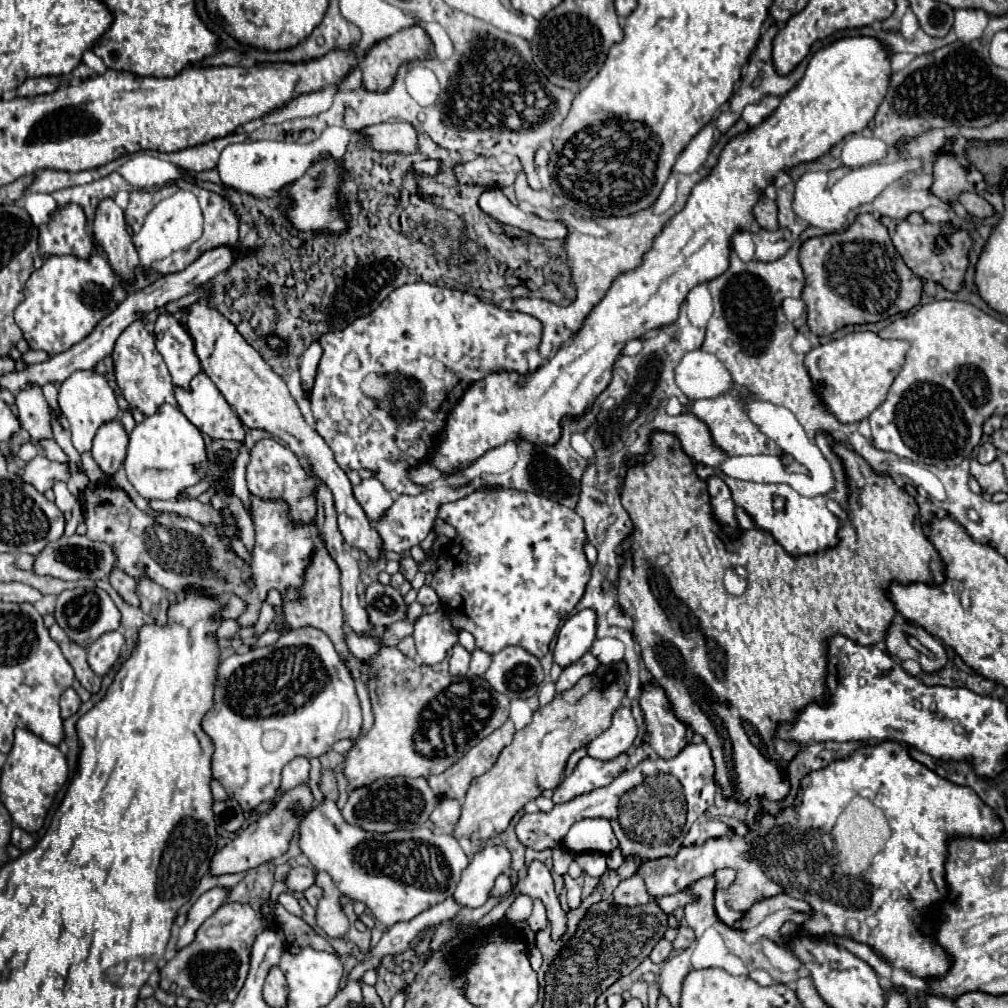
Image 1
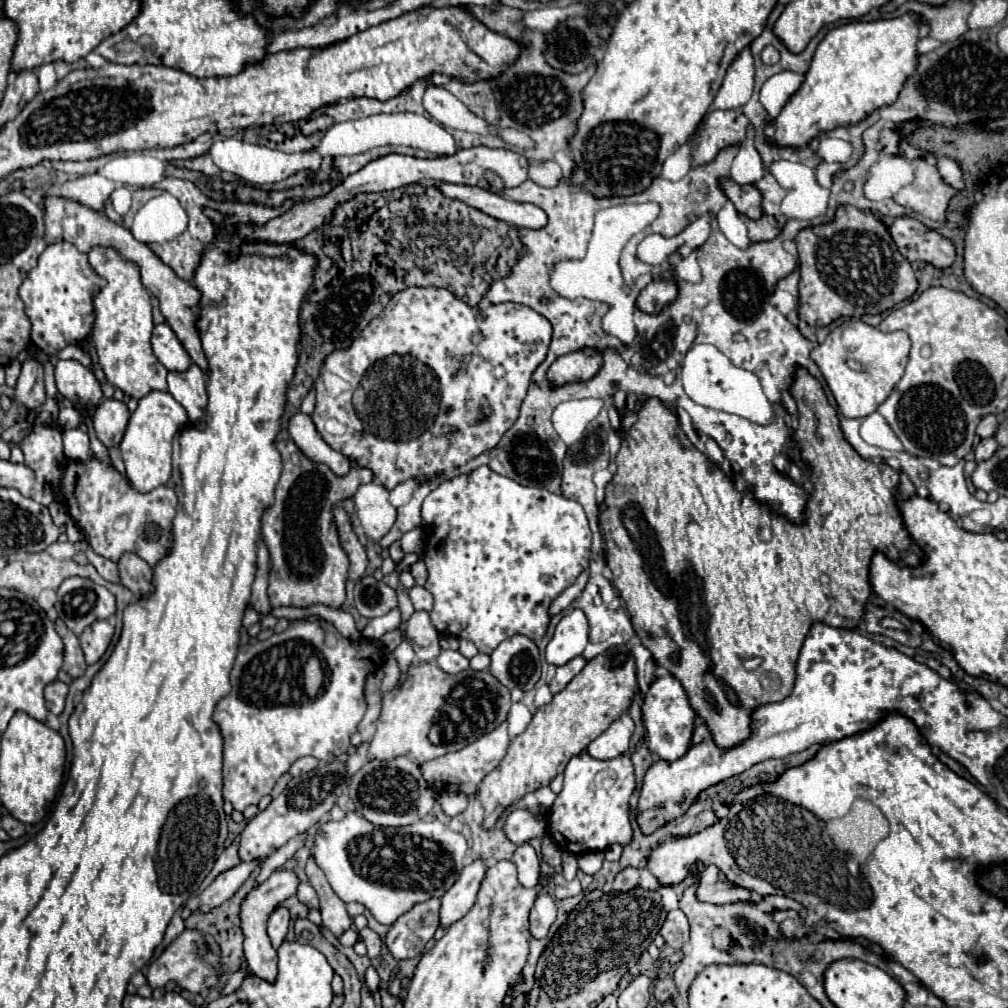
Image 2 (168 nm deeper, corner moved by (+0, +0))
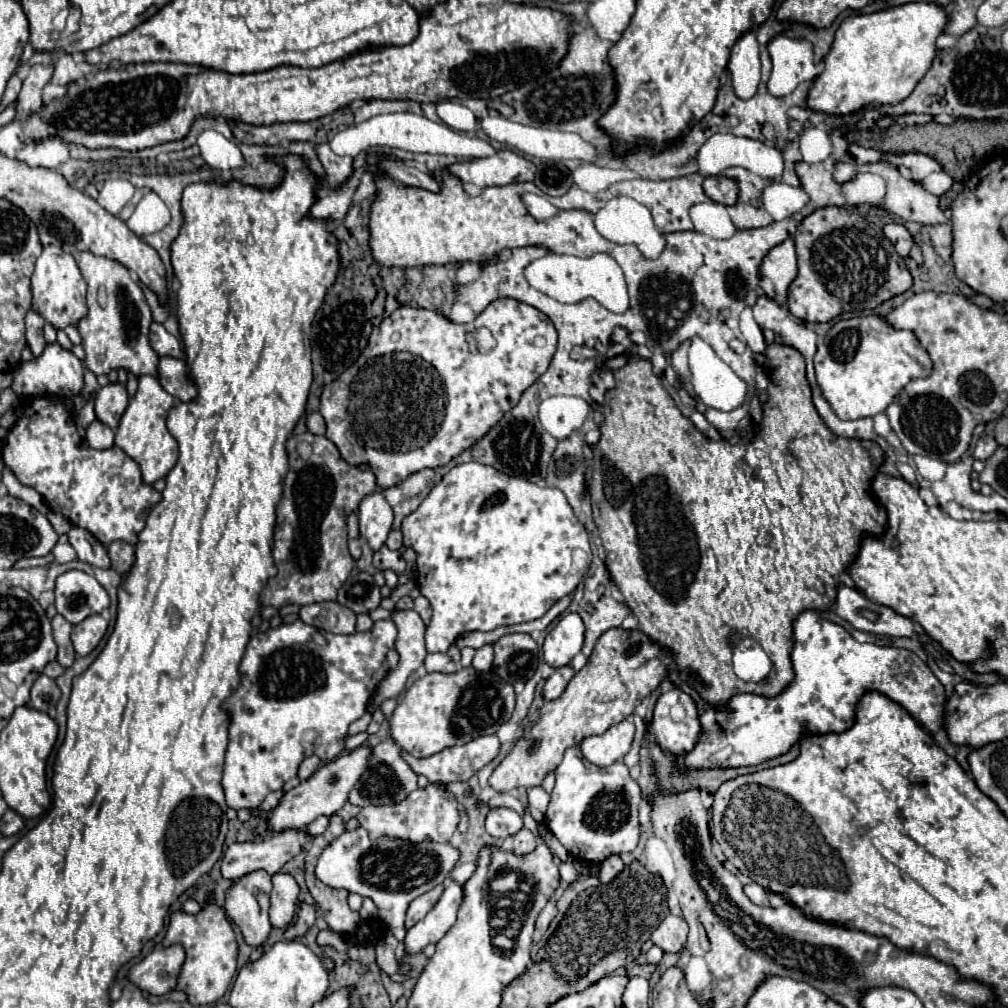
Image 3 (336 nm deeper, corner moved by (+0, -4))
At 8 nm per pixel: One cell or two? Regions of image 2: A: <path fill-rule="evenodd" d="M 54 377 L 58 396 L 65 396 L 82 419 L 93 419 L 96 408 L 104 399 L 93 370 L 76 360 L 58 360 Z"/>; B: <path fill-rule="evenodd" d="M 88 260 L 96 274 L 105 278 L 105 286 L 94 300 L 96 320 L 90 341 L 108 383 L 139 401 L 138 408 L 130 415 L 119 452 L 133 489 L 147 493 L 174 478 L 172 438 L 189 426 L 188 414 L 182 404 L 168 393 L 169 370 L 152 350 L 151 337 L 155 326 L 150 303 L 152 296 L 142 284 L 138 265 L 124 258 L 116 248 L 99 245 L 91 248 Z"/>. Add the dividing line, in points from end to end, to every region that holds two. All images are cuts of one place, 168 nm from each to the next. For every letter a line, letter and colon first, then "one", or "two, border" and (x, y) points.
A: one
B: two, border (167, 391), (154, 389), (138, 400)

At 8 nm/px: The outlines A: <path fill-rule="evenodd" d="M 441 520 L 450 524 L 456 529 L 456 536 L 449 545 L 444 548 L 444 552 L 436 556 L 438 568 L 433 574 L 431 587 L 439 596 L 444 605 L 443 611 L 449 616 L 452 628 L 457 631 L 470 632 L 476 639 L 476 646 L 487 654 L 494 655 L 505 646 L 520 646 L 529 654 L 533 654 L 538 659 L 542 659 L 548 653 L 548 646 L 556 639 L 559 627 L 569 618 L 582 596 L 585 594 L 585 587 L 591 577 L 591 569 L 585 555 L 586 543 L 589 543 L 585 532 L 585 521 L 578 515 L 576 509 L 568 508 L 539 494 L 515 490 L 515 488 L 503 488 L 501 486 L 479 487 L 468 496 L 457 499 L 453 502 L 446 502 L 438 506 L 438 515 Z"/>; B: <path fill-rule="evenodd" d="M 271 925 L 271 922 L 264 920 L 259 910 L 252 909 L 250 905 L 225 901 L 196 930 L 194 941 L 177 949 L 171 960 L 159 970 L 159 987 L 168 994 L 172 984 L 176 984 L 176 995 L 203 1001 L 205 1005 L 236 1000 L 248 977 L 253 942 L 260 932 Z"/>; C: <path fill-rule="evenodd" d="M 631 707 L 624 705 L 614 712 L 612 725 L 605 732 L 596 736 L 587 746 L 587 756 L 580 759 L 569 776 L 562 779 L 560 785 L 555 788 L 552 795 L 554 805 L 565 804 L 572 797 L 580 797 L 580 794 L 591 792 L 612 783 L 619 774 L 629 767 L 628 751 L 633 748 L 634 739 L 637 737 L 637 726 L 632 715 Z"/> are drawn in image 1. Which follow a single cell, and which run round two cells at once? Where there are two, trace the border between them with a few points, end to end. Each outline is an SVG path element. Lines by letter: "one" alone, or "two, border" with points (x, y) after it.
A: one
B: one
C: two, border (627, 753), (624, 752), (612, 759), (606, 760), (596, 759), (587, 755)

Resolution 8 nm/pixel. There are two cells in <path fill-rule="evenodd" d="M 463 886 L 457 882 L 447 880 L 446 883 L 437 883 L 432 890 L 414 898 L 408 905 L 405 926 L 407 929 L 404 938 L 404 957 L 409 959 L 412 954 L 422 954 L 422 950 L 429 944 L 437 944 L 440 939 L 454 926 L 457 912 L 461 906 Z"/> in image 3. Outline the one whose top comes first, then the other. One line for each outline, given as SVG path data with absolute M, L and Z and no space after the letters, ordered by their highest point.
M447 880L442 896L434 908L407 929L404 938L404 957L409 959L412 954L422 954L429 944L437 944L440 939L454 926L457 912L461 906L463 886Z
M437 883L436 886L432 887L432 890L421 894L410 902L405 919L406 929L410 929L411 926L414 926L416 922L419 922L420 919L424 918L434 908L435 904L438 903L438 899L442 896L444 889L445 883Z

